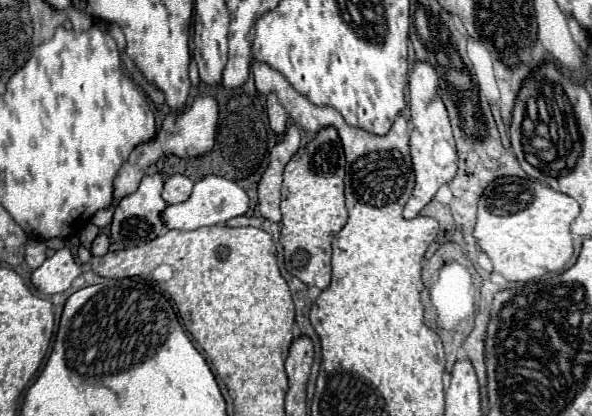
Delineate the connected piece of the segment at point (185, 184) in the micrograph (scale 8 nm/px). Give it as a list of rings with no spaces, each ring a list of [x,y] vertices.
[[[173,174],[165,180],[165,188],[163,188],[163,200],[167,204],[177,204],[189,198],[193,190],[193,182],[189,178],[185,178],[183,174]]]

